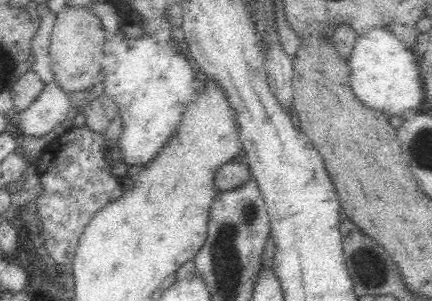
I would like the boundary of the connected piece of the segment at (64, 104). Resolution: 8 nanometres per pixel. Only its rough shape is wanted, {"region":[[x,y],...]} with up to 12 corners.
{"region":[[50,83],[19,114],[31,138],[59,130],[71,106],[65,91]]}

